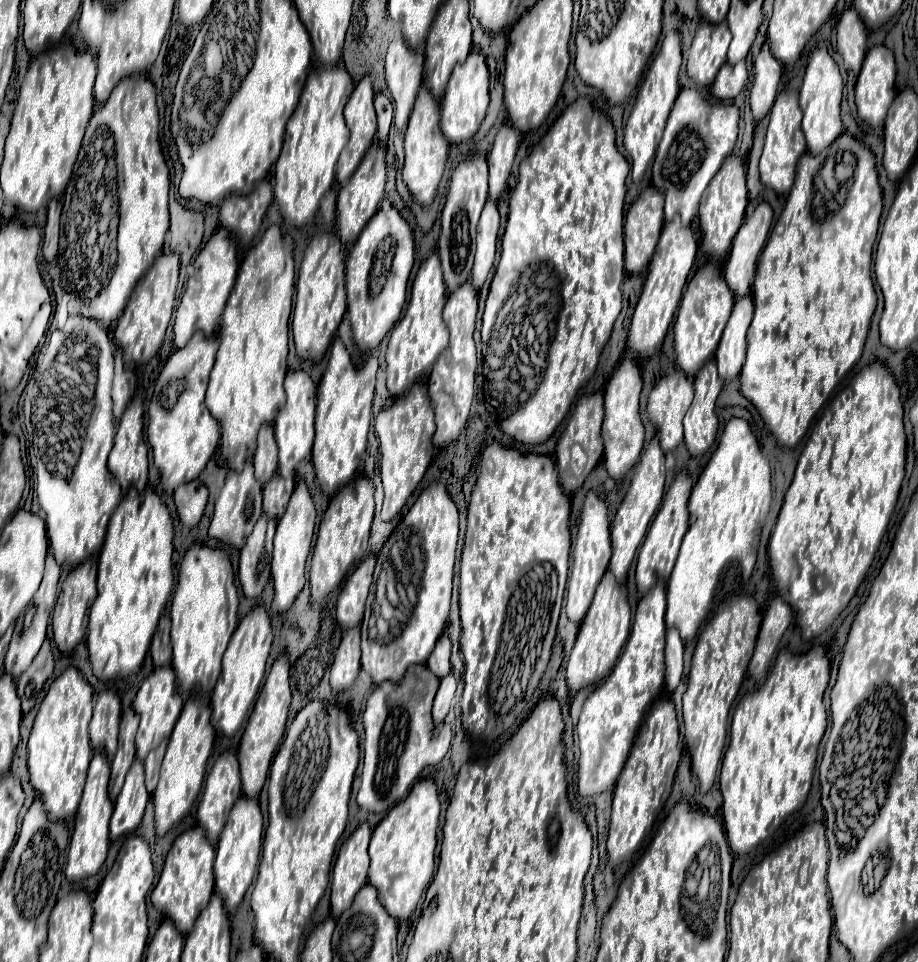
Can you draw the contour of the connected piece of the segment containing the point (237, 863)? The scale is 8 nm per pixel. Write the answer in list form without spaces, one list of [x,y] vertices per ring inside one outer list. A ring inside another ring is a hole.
[[[241,796],[235,802],[235,808],[231,810],[231,816],[227,818],[227,824],[221,832],[219,844],[217,844],[217,858],[215,858],[215,888],[223,896],[223,904],[227,912],[235,912],[241,904],[247,888],[251,886],[257,866],[259,866],[259,854],[263,844],[263,814],[259,810],[259,802]]]

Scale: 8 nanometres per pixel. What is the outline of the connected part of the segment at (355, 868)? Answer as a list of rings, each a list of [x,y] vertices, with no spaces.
[[[363,824],[339,848],[339,854],[333,866],[333,880],[331,880],[331,916],[333,918],[339,918],[353,904],[355,894],[367,882],[369,838],[371,838],[371,828]]]

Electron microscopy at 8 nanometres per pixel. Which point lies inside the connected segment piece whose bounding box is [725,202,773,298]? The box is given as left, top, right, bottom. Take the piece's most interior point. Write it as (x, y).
(740, 269)

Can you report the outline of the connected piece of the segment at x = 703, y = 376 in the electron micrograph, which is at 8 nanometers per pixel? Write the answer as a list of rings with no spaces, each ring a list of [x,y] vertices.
[[[707,362],[695,376],[695,402],[691,404],[683,424],[685,424],[685,444],[691,456],[705,454],[719,430],[719,420],[715,414],[715,400],[721,392],[723,380],[717,374],[717,364]]]

